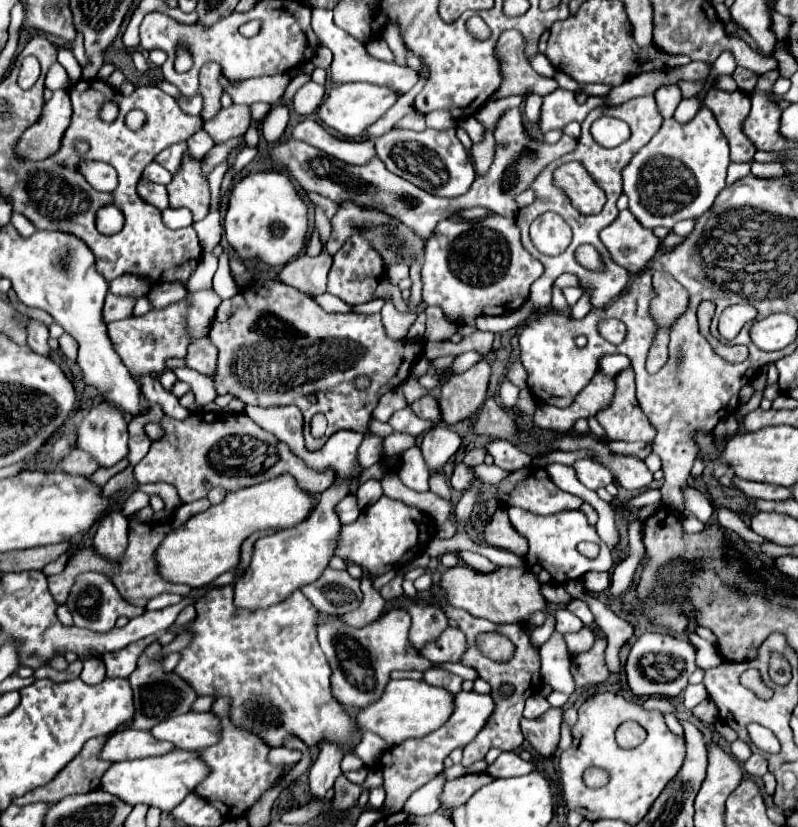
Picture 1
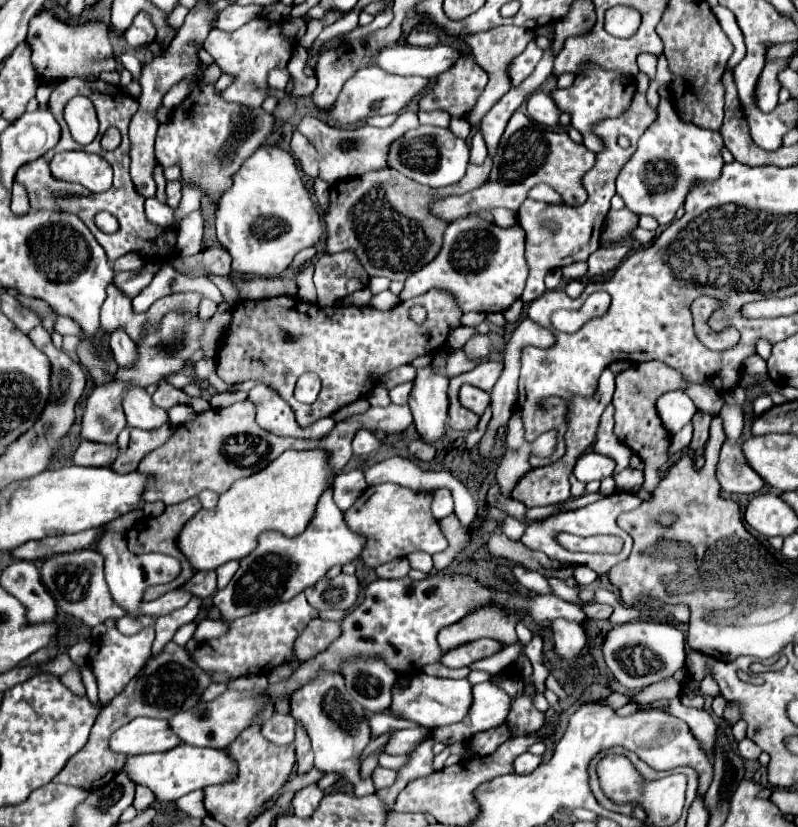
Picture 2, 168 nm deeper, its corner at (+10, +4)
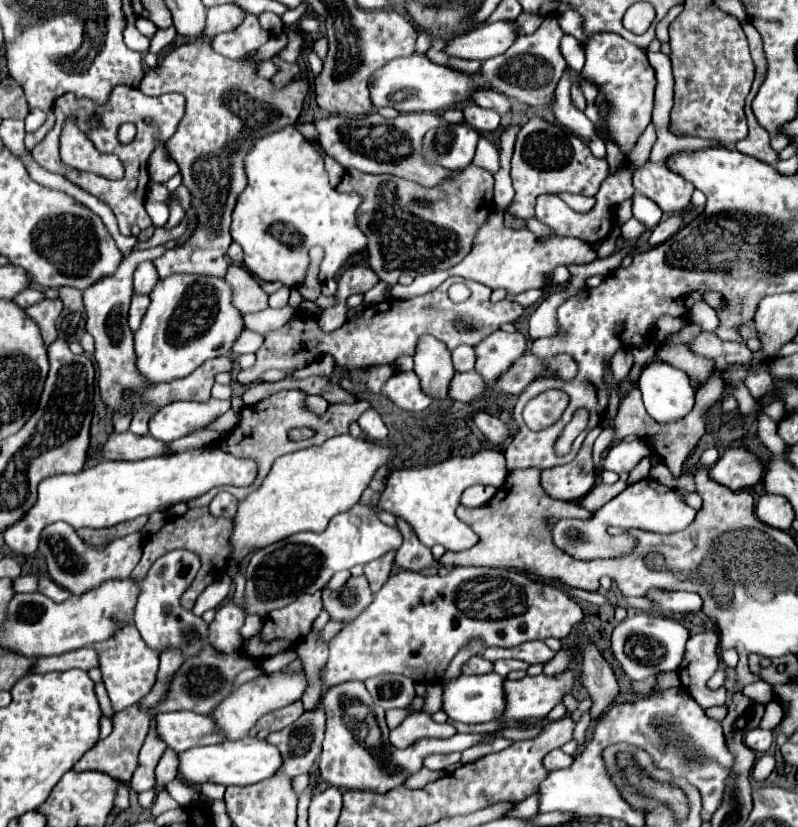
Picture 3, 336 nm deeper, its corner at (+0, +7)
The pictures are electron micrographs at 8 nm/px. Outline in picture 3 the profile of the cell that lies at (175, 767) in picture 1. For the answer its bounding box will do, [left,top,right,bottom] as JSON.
[178,736,282,786]

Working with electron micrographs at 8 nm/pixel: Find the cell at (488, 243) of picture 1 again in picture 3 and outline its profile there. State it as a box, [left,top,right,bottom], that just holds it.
[392,210,596,300]

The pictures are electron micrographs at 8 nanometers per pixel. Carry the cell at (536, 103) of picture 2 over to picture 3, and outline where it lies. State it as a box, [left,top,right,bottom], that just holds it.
[552,72,606,158]

